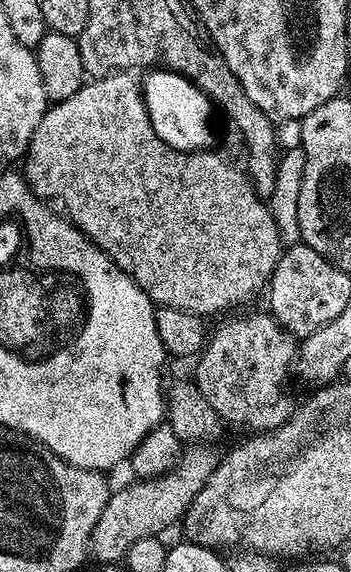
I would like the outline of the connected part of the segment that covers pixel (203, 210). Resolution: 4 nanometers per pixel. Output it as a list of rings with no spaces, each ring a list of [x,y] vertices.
[[[129,71],[110,73],[107,77],[90,80],[79,91],[75,91],[71,99],[50,104],[43,119],[39,119],[39,127],[35,127],[35,135],[31,139],[29,150],[25,152],[23,176],[36,197],[40,197],[46,203],[58,201],[69,220],[153,300],[154,306],[179,307],[183,311],[209,319],[212,318],[212,313],[221,313],[224,309],[247,300],[252,293],[257,293],[260,289],[262,292],[268,286],[269,279],[281,258],[283,242],[268,204],[253,190],[248,176],[238,166],[237,170],[227,158],[220,157],[219,154],[213,153],[214,151],[184,153],[181,150],[173,150],[159,139],[151,125],[151,119],[148,118],[142,82],[138,79],[136,81],[133,77],[136,76]]]

